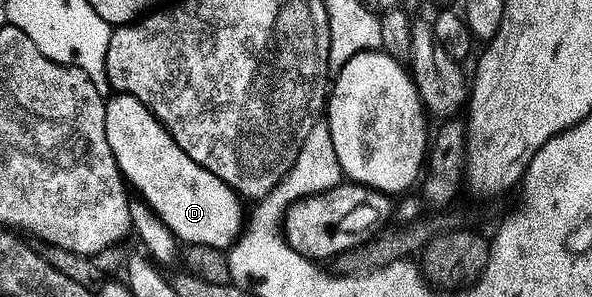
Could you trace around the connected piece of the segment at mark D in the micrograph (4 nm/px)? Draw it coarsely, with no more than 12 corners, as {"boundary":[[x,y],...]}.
{"boundary":[[138,98],[108,100],[120,175],[185,245],[227,250],[245,205]]}

